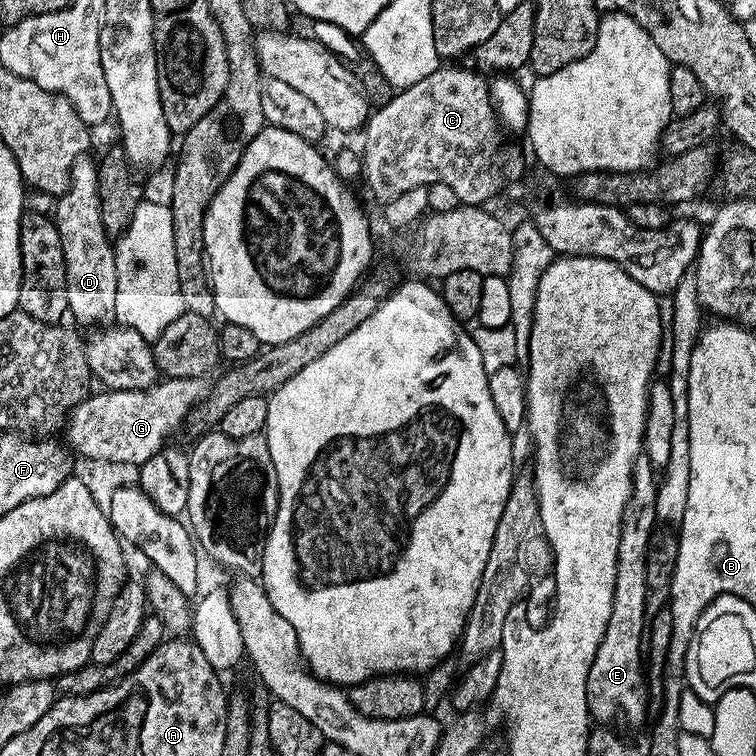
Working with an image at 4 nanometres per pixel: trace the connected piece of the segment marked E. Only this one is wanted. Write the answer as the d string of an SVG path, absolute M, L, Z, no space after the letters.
M642 454L636 459L632 471L632 497L628 499L620 527L614 606L610 610L610 622L606 622L606 634L594 654L594 662L586 678L586 702L591 719L596 722L608 722L619 708L632 724L642 723L644 716L649 715L646 664L643 659L640 661L640 643L644 640L646 623L646 546L658 524L657 487L657 473L647 456Z

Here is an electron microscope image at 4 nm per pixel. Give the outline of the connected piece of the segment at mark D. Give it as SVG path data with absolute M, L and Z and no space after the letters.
M81 158L72 165L72 170L68 173L68 189L55 201L54 219L58 226L58 234L62 234L62 254L66 262L66 298L71 319L76 319L77 325L108 326L116 320L114 306L114 301L118 299L116 250L113 241L106 234L106 226L102 224L102 206L98 198L98 174L96 173L98 164L95 159L88 159Z

